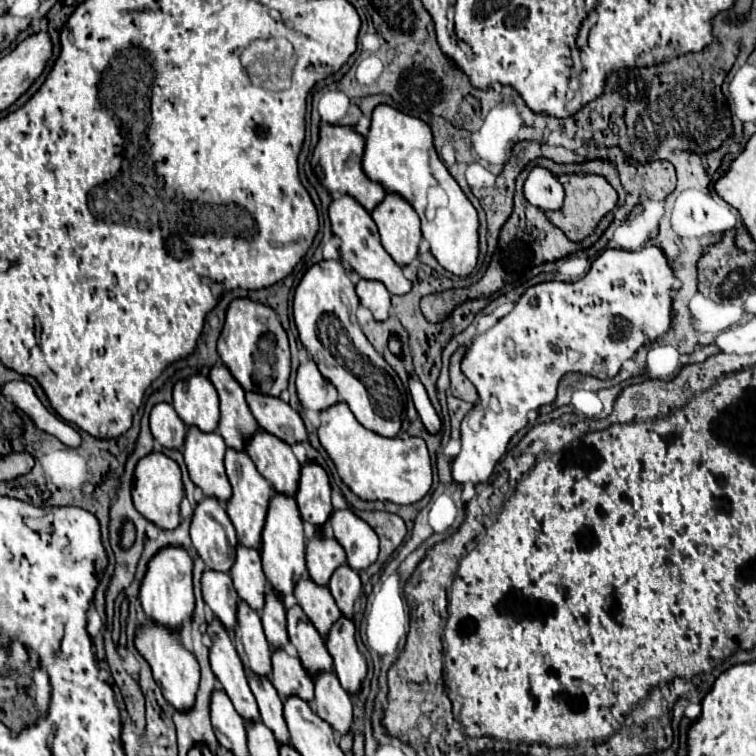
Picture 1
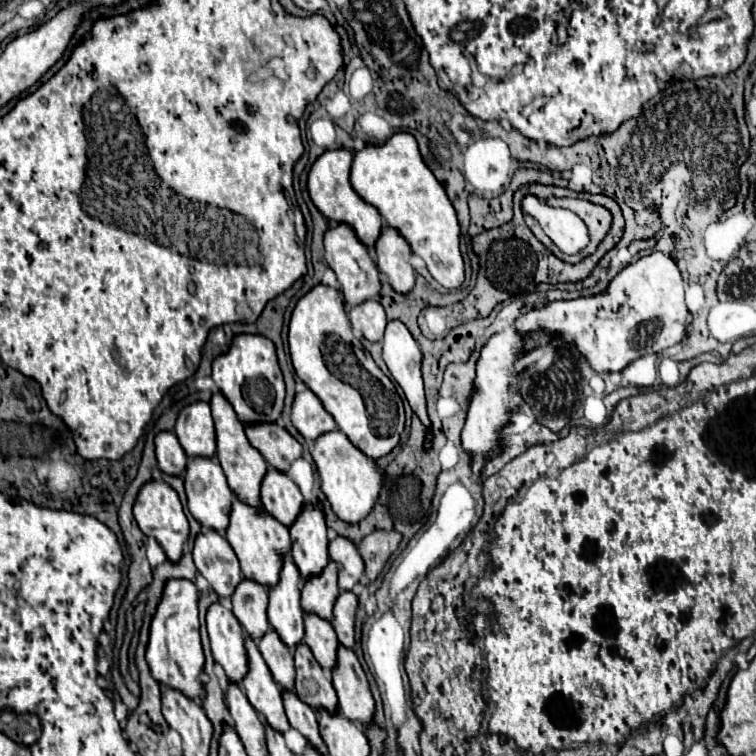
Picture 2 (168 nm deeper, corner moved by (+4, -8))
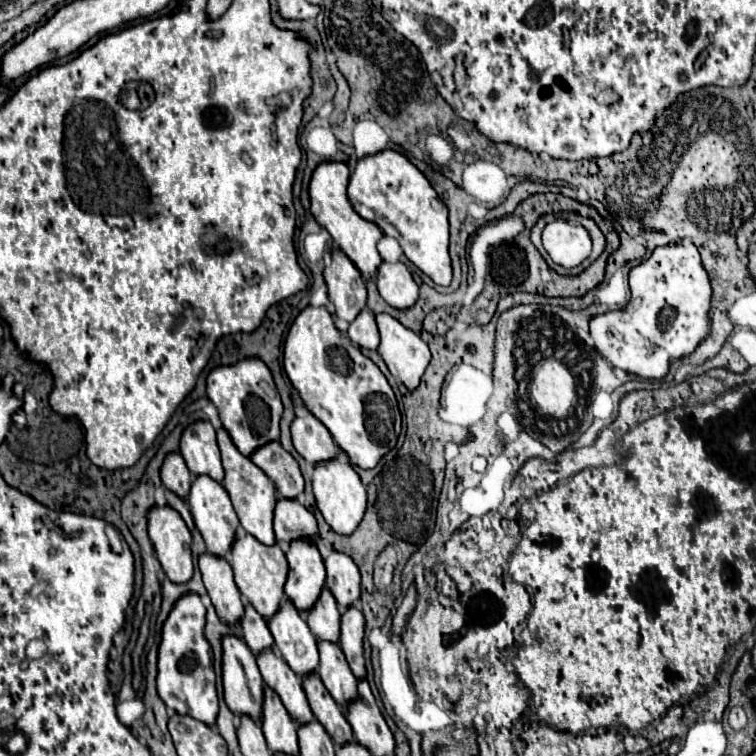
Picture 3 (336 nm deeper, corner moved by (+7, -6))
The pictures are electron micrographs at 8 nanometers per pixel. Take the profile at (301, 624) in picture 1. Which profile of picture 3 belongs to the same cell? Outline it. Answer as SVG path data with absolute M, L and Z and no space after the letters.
M310 672L308 676L302 676L302 684L304 684L304 694L308 696L312 714L326 728L332 740L336 744L352 740L354 738L352 728L346 722L342 708L332 700L332 696L328 696L328 690L324 688L320 676L316 672Z

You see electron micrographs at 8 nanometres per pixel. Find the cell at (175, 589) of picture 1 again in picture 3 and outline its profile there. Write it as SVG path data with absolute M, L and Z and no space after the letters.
M188 592L188 596L180 596L180 600L176 600L162 626L156 688L158 696L166 702L168 708L176 710L178 714L188 714L196 720L202 720L208 726L214 726L218 714L218 696L216 676L212 668L212 650L204 638L204 622L206 608L200 596L196 596L196 592Z

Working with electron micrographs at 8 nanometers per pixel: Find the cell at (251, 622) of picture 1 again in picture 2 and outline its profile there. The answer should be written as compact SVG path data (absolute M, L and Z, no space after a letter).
M247 638L247 656L251 662L251 674L243 680L243 692L249 704L257 710L257 714L265 720L267 726L285 734L291 726L283 710L283 698L279 686L271 682L271 672L263 662L263 656L257 650L257 644Z

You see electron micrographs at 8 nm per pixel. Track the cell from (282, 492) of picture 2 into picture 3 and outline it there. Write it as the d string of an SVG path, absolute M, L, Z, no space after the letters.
M278 498L274 508L274 532L276 532L276 540L282 544L284 550L296 538L316 540L318 536L316 528L318 526L314 514L308 508L304 508L298 500Z

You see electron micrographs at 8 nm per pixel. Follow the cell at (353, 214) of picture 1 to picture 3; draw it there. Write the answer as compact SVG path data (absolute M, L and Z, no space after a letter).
M334 248L332 264L324 268L324 278L336 316L352 322L366 306L364 276L360 276L360 270L352 264L352 260L348 260L348 256L344 256L344 252L340 252L340 248Z

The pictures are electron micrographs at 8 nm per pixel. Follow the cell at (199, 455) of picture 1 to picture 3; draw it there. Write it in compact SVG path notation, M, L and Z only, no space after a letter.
M196 476L188 494L188 506L194 518L196 528L200 530L202 538L206 540L206 550L216 556L226 556L230 552L230 546L234 542L234 534L240 526L238 516L232 508L232 502L228 500L228 492L224 492L224 486L210 476Z

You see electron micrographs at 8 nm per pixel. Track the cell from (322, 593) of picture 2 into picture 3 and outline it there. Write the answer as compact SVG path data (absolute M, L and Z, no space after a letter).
M326 586L324 592L320 594L320 600L316 600L316 608L312 608L312 612L306 612L306 622L318 640L338 642L340 612L336 600L332 600L332 592L328 592Z

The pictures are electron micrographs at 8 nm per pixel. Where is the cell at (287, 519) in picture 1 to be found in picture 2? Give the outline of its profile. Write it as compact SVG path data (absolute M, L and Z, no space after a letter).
M287 556L283 560L281 580L279 584L269 588L269 608L267 616L277 632L277 636L283 640L285 646L295 648L303 642L305 626L303 626L303 610L299 606L301 590L299 590L299 570L291 566L291 558Z

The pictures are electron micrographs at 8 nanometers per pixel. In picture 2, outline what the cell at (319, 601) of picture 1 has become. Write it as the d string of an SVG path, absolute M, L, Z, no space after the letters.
M305 614L305 644L311 648L315 660L325 672L331 672L337 666L337 648L339 640L329 622Z

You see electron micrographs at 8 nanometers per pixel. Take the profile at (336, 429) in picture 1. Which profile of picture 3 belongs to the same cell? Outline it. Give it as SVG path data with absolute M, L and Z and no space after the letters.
M338 448L338 456L336 460L328 460L328 464L316 464L314 466L314 474L312 474L312 490L316 496L316 504L318 510L322 512L324 520L332 526L334 532L338 534L352 534L366 510L366 488L358 476L358 472L354 470L354 466L350 462L342 462L340 454L344 454Z

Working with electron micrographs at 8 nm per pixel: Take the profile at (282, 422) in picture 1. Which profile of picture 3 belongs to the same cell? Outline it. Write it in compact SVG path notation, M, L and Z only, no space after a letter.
M278 440L264 444L264 448L256 448L250 460L276 482L276 490L282 498L296 498L304 490L304 478L296 458L286 452Z

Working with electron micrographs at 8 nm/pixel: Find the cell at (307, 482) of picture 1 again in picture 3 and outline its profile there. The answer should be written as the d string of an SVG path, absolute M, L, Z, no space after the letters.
M292 540L286 558L290 564L286 596L298 610L310 610L324 586L324 560L312 540Z

